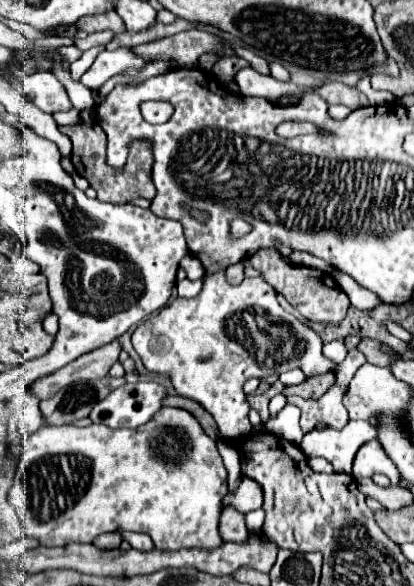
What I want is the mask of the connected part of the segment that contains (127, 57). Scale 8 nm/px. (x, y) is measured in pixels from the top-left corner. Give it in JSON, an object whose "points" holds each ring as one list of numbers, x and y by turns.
{"points":[[118,48,114,52,104,50,98,54,92,68,82,76,80,82,90,90,98,90,108,78,112,78,128,68,142,70,146,64,148,64,148,60,144,60,136,52,132,52,132,48]]}

